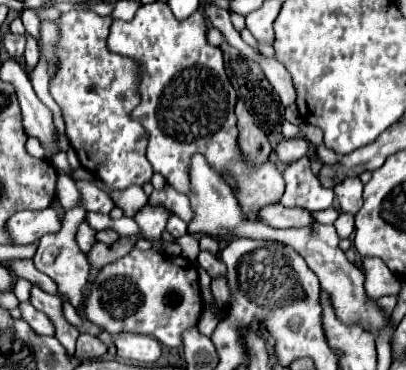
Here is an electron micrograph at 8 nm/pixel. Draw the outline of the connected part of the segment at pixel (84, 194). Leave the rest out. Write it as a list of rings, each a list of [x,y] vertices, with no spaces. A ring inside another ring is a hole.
[[[75,179],[81,199],[83,199],[83,209],[85,211],[95,211],[95,213],[109,213],[115,203],[111,201],[111,197],[107,193],[103,193],[99,187],[95,187],[93,183],[85,183],[81,179]]]

